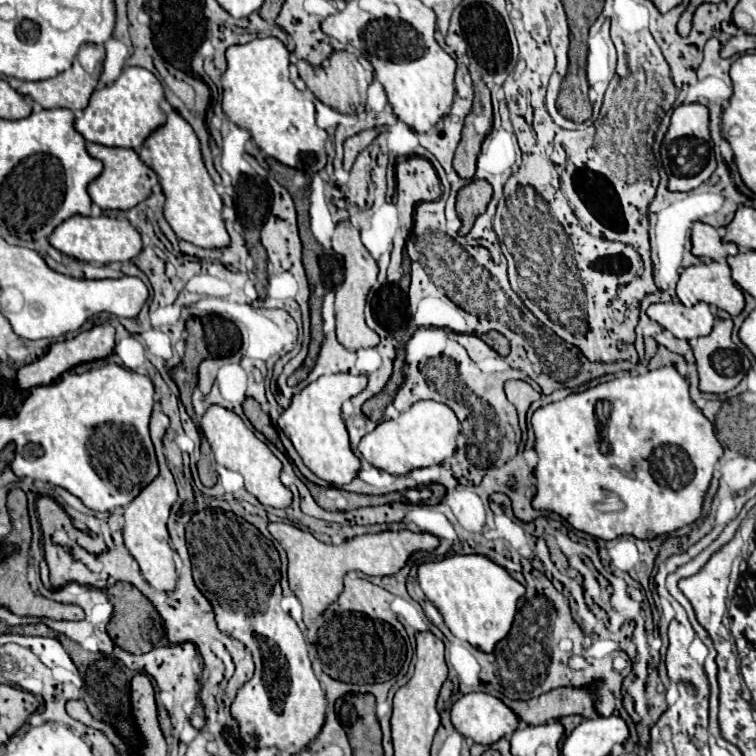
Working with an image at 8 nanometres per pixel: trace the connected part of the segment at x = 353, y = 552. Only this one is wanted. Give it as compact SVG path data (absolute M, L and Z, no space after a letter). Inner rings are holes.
M270 523L268 531L272 537L284 547L288 555L288 581L290 589L298 597L303 607L303 622L307 629L308 640L314 642L317 639L316 631L322 627L324 619L328 617L326 612L328 605L336 601L336 597L344 589L344 575L348 571L364 571L370 577L384 577L398 573L408 557L418 549L434 549L438 547L438 539L430 533L412 533L412 531L384 531L376 535L360 535L350 541L344 541L342 545L328 545L320 543L310 531L302 531L288 523ZM362 567L362 569L360 569ZM316 635L316 639L314 639Z

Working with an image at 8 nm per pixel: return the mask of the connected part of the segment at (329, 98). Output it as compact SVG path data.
M334 51L332 57L330 57L328 69L324 69L324 67L312 67L306 61L298 61L296 67L298 67L298 73L300 73L302 81L306 83L306 87L322 103L326 103L328 107L332 107L332 109L336 109L340 113L356 113L360 109L360 105L366 103L366 91L364 91L364 87L368 85L366 81L370 79L370 71L366 71L362 67L362 63L358 61L358 57L352 63L352 55L348 51Z

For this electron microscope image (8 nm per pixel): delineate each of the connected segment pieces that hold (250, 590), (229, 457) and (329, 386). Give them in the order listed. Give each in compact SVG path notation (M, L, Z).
M222 509L194 513L186 529L186 543L192 559L194 583L204 593L204 597L212 603L218 629L242 641L254 655L256 675L238 689L236 699L232 701L230 707L232 717L238 721L238 729L244 743L250 745L252 749L276 747L278 751L298 755L300 751L308 749L318 737L318 733L322 731L324 717L326 717L326 699L312 671L306 641L300 627L288 613L280 609L282 587L280 587L280 569L278 569L280 557L276 547L244 519L238 519L232 513L226 515Z
M212 405L208 407L206 415L200 421L202 425L202 433L206 435L214 459L218 465L224 465L236 473L240 473L244 477L246 489L264 505L264 507L276 507L276 509L286 509L292 503L292 491L288 487L282 485L280 481L280 471L282 471L282 463L278 461L278 457L268 449L266 443L262 443L246 425L244 421L234 413L228 411L220 405Z
M350 373L324 375L324 377L316 379L314 383L306 385L300 393L296 393L292 399L292 405L278 419L278 427L292 441L292 445L300 453L304 465L314 475L318 475L320 479L324 479L336 487L350 483L360 469L360 461L350 449L348 431L346 431L340 407L346 399L364 391L366 385L368 385L366 375L350 375Z

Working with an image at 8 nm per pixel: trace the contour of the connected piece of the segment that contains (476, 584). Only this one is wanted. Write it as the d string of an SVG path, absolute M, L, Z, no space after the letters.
M450 555L440 561L420 563L418 583L424 595L442 613L448 629L462 641L490 653L494 645L510 631L518 599L524 587L508 575L508 571L484 555Z

